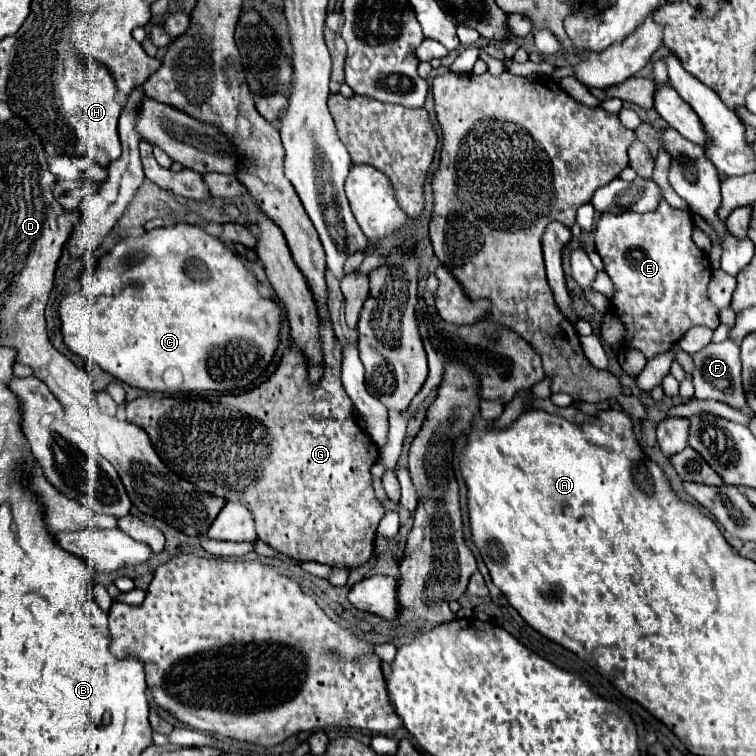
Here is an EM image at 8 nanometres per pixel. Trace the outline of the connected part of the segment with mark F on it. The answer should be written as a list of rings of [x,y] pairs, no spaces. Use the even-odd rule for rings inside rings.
[[[725,339],[721,343],[709,343],[705,349],[695,353],[693,359],[695,359],[695,371],[693,371],[695,399],[713,399],[729,407],[735,407],[743,413],[751,413],[751,409],[747,409],[747,399],[743,397],[741,359],[739,359],[739,345],[735,341]]]

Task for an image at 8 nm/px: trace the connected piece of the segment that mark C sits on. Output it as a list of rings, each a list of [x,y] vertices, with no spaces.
[[[177,223],[173,227],[159,227],[153,231],[147,231],[139,237],[127,237],[121,239],[107,255],[101,257],[99,267],[95,271],[82,271],[79,276],[80,289],[77,293],[69,293],[61,305],[59,305],[59,315],[61,315],[61,329],[63,329],[63,339],[65,345],[73,351],[79,353],[81,357],[87,357],[95,361],[103,371],[111,373],[115,379],[137,387],[145,391],[155,391],[155,393],[179,393],[179,391],[243,391],[247,389],[255,379],[263,375],[263,371],[271,365],[275,351],[279,347],[279,333],[281,333],[281,309],[277,307],[275,301],[261,297],[259,293],[259,283],[255,275],[241,263],[241,259],[217,237],[205,233],[201,227],[187,225],[187,223]]]

